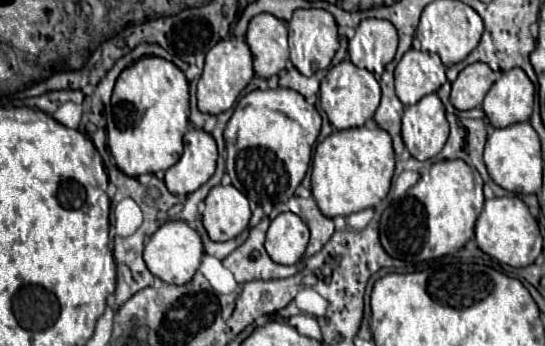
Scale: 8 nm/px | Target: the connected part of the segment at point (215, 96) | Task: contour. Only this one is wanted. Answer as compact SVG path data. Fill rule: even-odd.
M224 39L224 41L216 43L216 47L212 47L206 55L206 65L204 65L202 77L197 84L198 109L204 113L210 113L210 115L218 115L222 111L228 111L236 103L238 95L250 83L252 77L254 77L252 53L250 53L250 47L246 45L246 41Z

